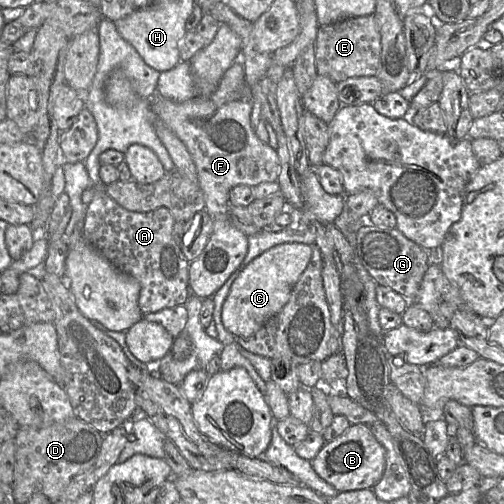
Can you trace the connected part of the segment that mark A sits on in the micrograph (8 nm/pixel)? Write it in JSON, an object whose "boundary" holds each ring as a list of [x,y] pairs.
{"boundary":[[[104,189],[96,193],[87,206],[83,221],[84,239],[120,271],[136,278],[140,283],[138,305],[143,314],[183,305],[188,299],[189,264],[182,249],[173,239],[174,218],[171,212],[160,207],[149,212],[134,212],[119,205]]]}

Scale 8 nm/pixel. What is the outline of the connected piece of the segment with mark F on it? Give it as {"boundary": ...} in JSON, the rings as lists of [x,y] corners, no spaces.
{"boundary":[[[155,96],[151,108],[187,147],[204,193],[205,209],[212,219],[229,219],[229,192],[233,187],[253,187],[277,180],[277,150],[264,144],[251,127],[251,100],[239,99],[217,106],[209,96],[195,96],[183,102]]]}

